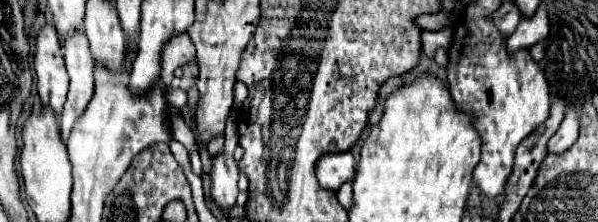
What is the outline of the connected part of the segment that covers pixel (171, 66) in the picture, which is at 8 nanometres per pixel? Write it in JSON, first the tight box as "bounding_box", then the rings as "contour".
{"bounding_box":[162,34,196,86],"contour":[[[180,34],[176,38],[172,38],[166,46],[164,46],[164,58],[162,58],[162,68],[164,68],[164,78],[166,78],[166,86],[172,82],[172,74],[178,66],[186,66],[190,60],[196,58],[196,48],[192,44],[192,40],[188,38],[188,34]]]}

